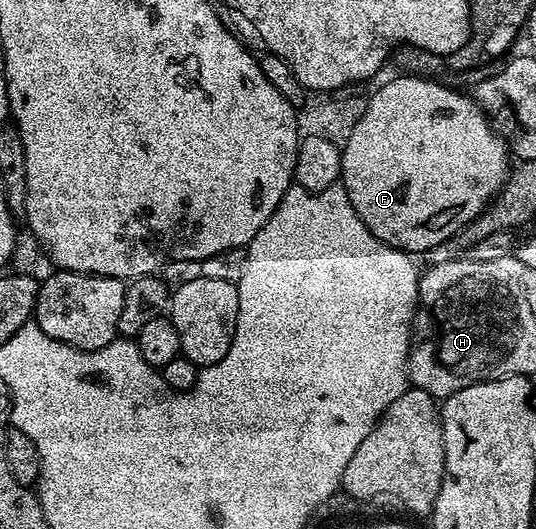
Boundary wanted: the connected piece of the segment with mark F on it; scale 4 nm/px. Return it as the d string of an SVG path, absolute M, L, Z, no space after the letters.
M394 78L375 89L364 116L352 128L352 136L348 136L341 152L340 185L348 192L356 216L364 220L372 236L411 256L421 255L448 240L452 232L481 214L501 190L512 166L505 138L494 129L473 97L449 90L430 78Z

